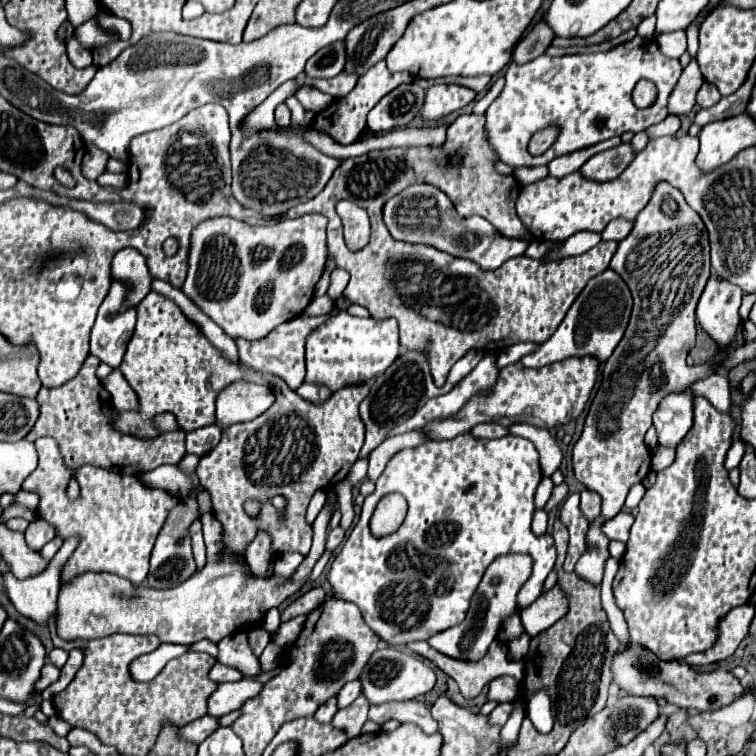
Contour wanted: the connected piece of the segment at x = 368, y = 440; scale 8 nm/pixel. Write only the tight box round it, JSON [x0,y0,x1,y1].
[361,351,443,457]

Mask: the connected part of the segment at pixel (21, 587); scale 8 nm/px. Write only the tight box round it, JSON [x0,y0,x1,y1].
[3,537,79,625]

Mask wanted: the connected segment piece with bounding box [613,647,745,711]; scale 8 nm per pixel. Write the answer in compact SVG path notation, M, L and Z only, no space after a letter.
M629 647L615 655L613 681L631 695L643 695L643 697L655 697L655 699L663 697L667 703L679 705L681 709L687 709L687 711L721 709L745 693L739 679L735 679L729 671L717 669L711 673L697 673L687 663L659 661L653 653L649 653L643 647Z

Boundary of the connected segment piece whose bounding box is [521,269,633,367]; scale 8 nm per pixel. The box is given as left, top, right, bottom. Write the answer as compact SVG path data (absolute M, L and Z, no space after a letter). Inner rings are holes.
M613 269L603 271L585 285L585 289L575 299L575 303L571 305L563 323L551 335L551 339L533 353L525 355L521 363L525 367L545 367L569 357L597 357L599 365L605 363L625 333L631 315L631 305L633 299L625 281Z

